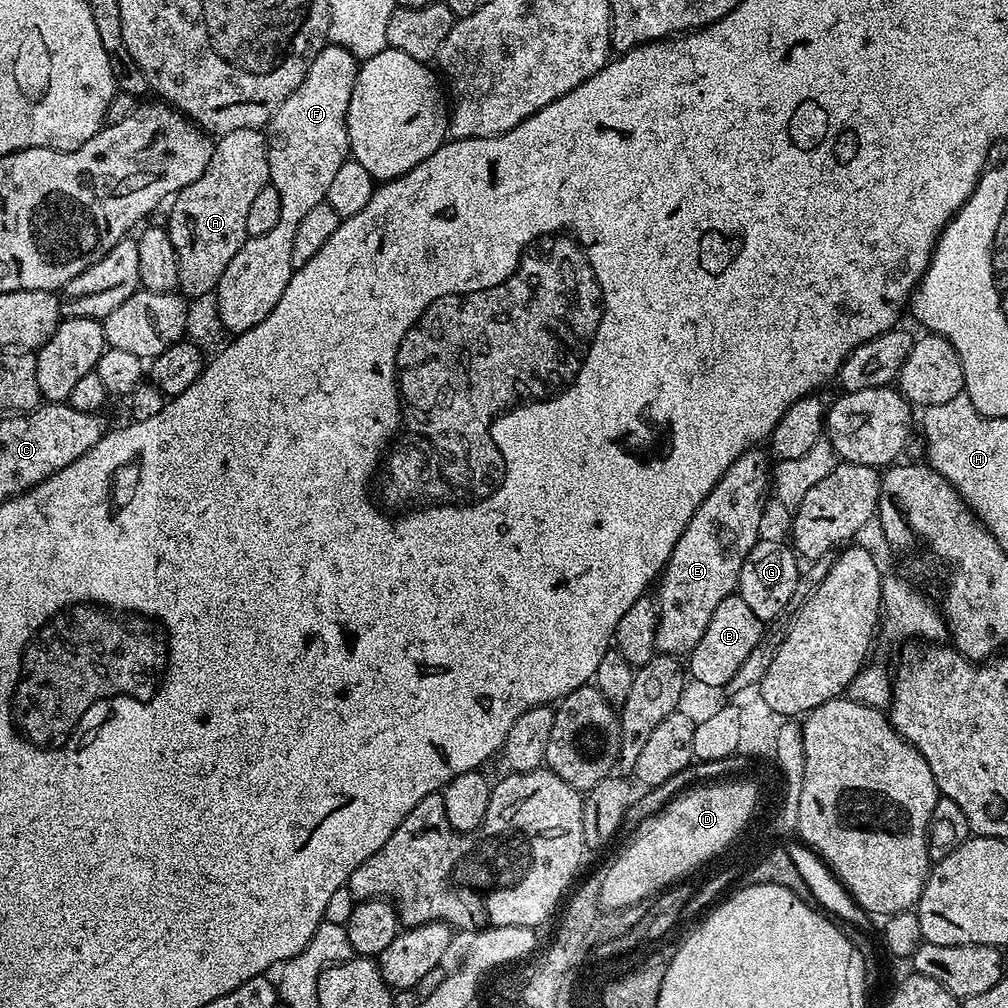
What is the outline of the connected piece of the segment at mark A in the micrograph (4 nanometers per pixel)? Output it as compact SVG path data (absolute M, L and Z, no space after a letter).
M243 128L223 133L215 141L206 170L171 201L166 227L178 254L178 288L185 297L215 293L226 266L242 250L249 234L246 213L254 197L269 187L268 137L259 128Z

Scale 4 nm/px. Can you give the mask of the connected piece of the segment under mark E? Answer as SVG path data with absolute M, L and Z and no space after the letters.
M754 447L743 452L722 474L722 478L706 494L702 506L694 510L694 518L682 530L682 538L674 546L668 565L659 577L660 589L654 592L656 647L661 653L677 658L687 657L698 638L706 634L706 626L722 598L733 595L740 582L742 562L756 545L766 494L770 488L770 456Z

